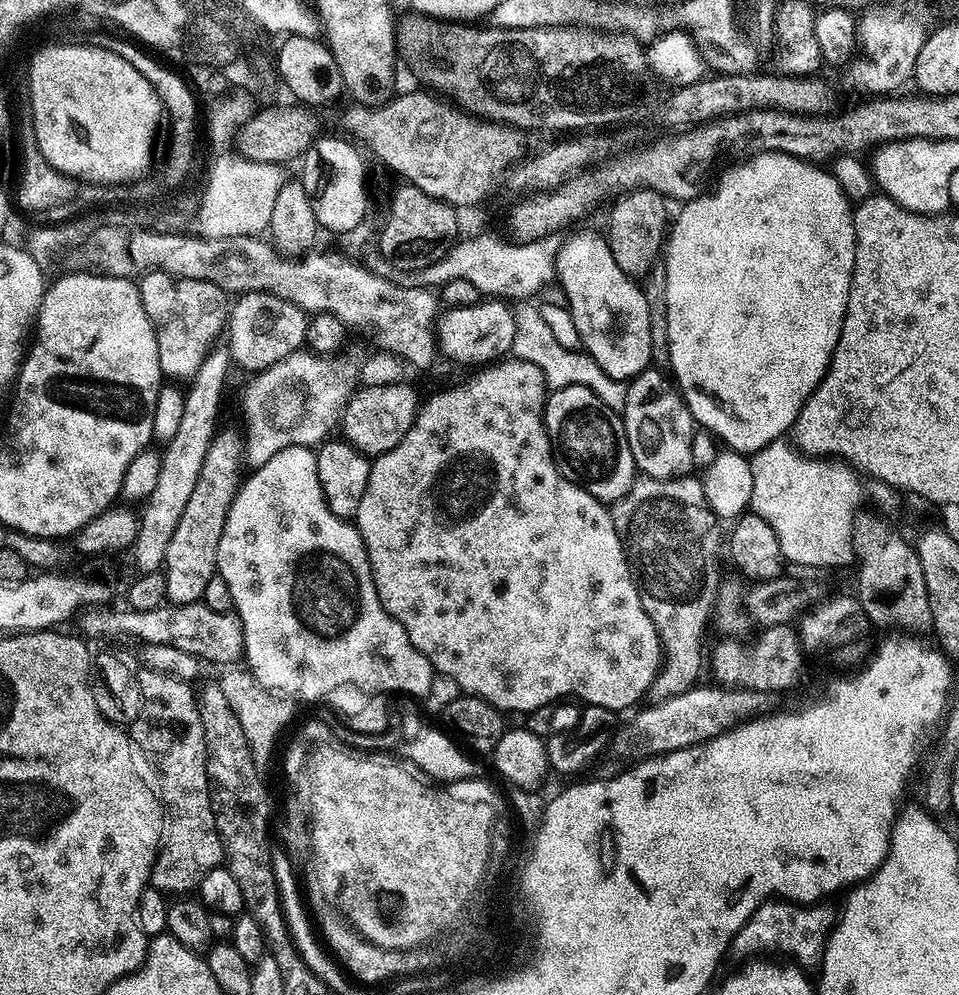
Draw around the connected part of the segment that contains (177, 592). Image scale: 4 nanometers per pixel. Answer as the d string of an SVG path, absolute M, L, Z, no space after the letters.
M221 427L209 444L194 494L186 503L177 529L166 548L162 573L165 580L165 597L169 605L201 603L210 578L218 575L218 542L222 538L222 530L226 526L226 518L236 491L242 483L240 466L244 463L245 437L232 428Z

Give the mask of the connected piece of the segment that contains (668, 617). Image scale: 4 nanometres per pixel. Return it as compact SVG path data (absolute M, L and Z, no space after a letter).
M692 474L676 477L675 480L653 480L637 478L632 482L632 489L610 508L612 521L624 541L624 554L628 557L628 565L632 567L632 575L636 588L640 592L640 601L650 614L650 622L660 635L660 646L663 660L659 672L649 685L646 696L649 701L657 702L666 698L674 698L686 690L697 687L700 676L700 647L704 644L704 626L708 615L712 612L712 603L718 600L716 588L716 556L712 551L716 543L721 543L722 532L716 529L717 517L709 511L704 500L704 485Z

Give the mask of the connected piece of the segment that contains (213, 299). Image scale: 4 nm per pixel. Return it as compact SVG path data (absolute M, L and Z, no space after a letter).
M163 270L141 275L138 287L146 314L156 331L161 373L176 382L191 381L199 367L202 366L208 351L217 340L221 339L222 331L225 329L226 304L224 308L224 299L226 299L226 293L224 289L218 287L217 284L212 284L209 280L182 280L179 276Z

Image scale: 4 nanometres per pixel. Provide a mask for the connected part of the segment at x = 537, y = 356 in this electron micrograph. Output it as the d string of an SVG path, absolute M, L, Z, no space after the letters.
M520 302L515 305L516 325L514 326L514 342L511 355L517 360L525 360L540 367L544 383L549 389L565 388L566 386L586 386L600 399L609 410L620 410L624 407L625 385L621 381L610 378L594 362L594 358L583 350L558 346L554 342L554 334L550 334L550 326L542 322L540 309L532 302Z

